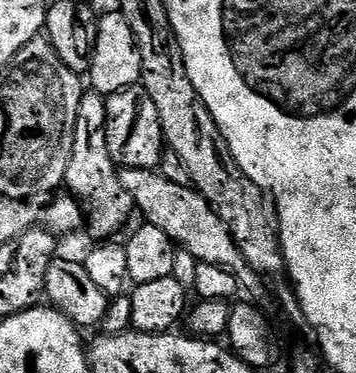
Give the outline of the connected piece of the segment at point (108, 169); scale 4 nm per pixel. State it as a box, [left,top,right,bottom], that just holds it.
[64,91,135,242]

